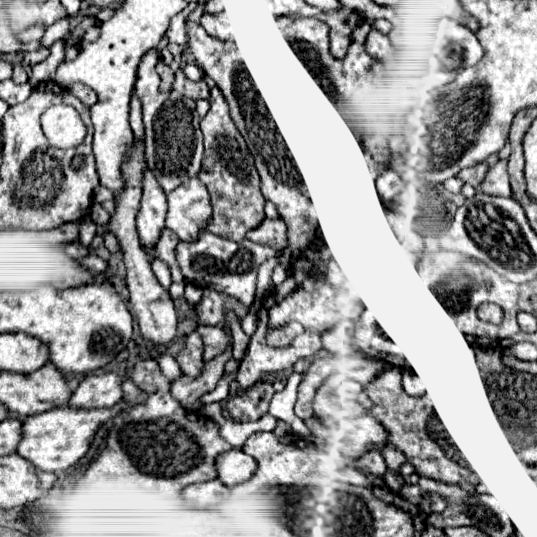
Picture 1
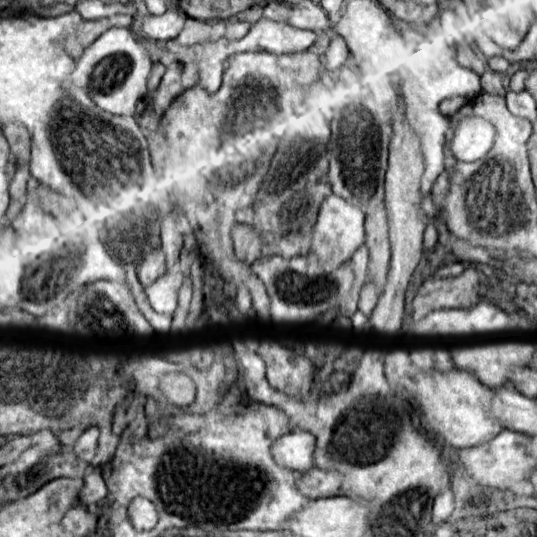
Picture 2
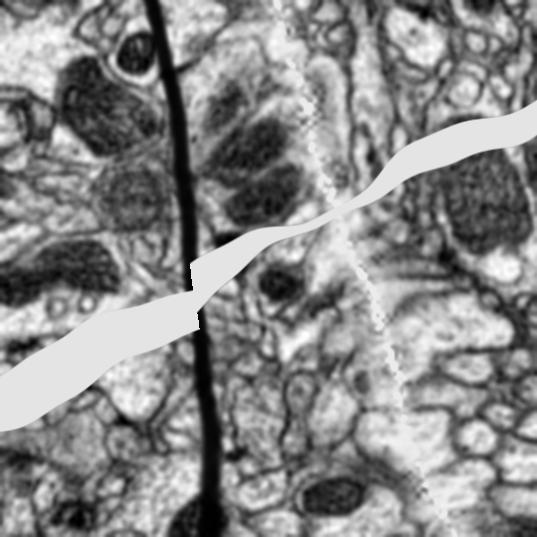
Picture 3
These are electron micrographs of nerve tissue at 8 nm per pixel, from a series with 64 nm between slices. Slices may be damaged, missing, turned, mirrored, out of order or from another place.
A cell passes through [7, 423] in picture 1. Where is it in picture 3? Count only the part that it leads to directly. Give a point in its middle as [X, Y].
[475, 438]

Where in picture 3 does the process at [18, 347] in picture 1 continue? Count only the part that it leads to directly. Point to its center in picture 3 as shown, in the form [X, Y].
[474, 369]

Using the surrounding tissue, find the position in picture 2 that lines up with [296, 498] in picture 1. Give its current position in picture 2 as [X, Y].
[241, 481]

